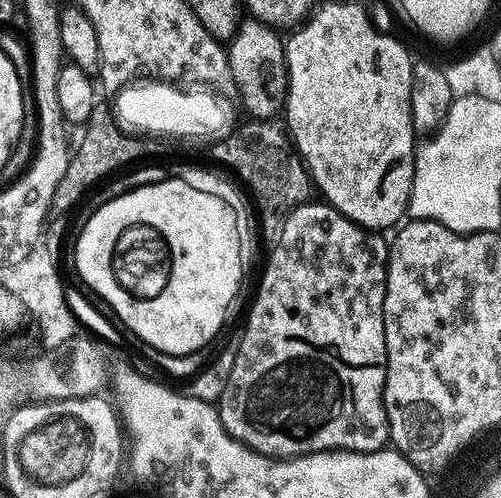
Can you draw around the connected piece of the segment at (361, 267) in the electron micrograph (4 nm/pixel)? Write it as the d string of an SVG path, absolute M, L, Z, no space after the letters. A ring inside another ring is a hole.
M302 203L281 222L274 248L269 253L269 262L261 273L261 282L257 285L257 298L249 309L249 318L245 321L245 334L237 345L235 367L231 367L231 379L227 379L227 391L223 391L219 402L221 422L226 431L237 441L243 442L248 449L262 453L265 457L288 459L305 457L308 453L374 453L377 449L390 444L389 420L385 410L383 391L387 379L387 343L385 342L385 288L389 270L390 242L385 241L380 232L364 229L351 219L344 217L339 210L328 203L313 205Z

